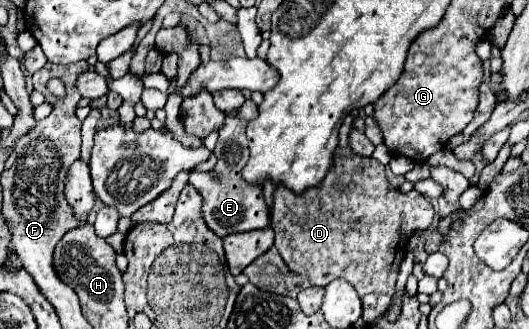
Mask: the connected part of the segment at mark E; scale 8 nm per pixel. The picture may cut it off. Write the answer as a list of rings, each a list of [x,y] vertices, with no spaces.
[[[227,116],[225,126],[219,130],[217,146],[213,150],[213,154],[217,154],[215,168],[209,172],[191,172],[189,176],[189,184],[195,186],[203,196],[203,218],[219,238],[225,238],[227,234],[235,232],[249,232],[269,226],[269,208],[263,198],[263,188],[257,182],[249,184],[241,178],[241,168],[249,160],[245,126],[245,120]]]

